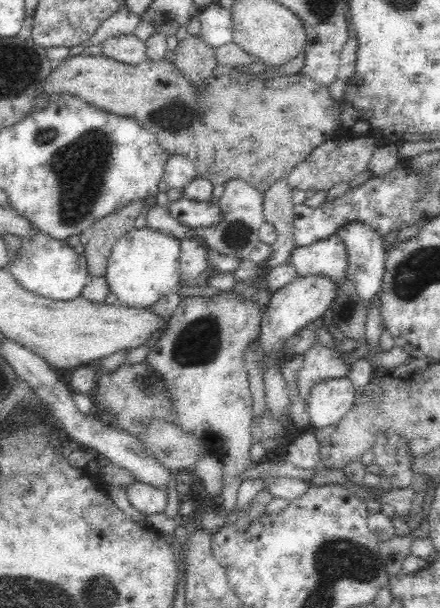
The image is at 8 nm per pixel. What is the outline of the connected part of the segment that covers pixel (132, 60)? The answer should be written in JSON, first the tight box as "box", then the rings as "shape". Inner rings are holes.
{"box":[101,34,150,64],"shape":[[[118,34],[114,38],[104,40],[102,44],[101,55],[107,58],[112,58],[123,64],[142,64],[150,59],[146,57],[146,46],[144,42],[138,40],[134,34]]]}

